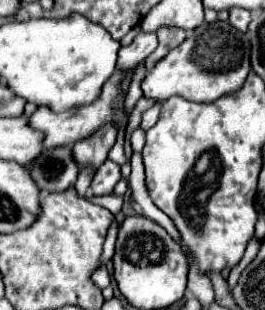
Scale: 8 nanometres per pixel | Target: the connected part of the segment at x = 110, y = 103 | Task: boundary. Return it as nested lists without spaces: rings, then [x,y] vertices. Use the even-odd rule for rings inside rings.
[[[115,71],[113,77],[103,85],[103,93],[101,93],[99,101],[93,101],[91,105],[83,105],[81,109],[67,109],[67,111],[61,111],[61,113],[51,113],[51,109],[39,107],[29,117],[29,125],[45,133],[45,147],[47,149],[55,149],[55,147],[71,147],[75,141],[87,139],[87,137],[91,137],[91,133],[101,129],[103,125],[111,123],[111,125],[117,127],[117,145],[110,150],[108,159],[119,165],[125,164],[128,162],[124,152],[125,129],[127,129],[127,113],[125,113],[127,93],[123,93],[123,89],[121,89],[123,77],[127,77],[127,73]],[[119,93],[123,93],[123,105],[119,105]]]

